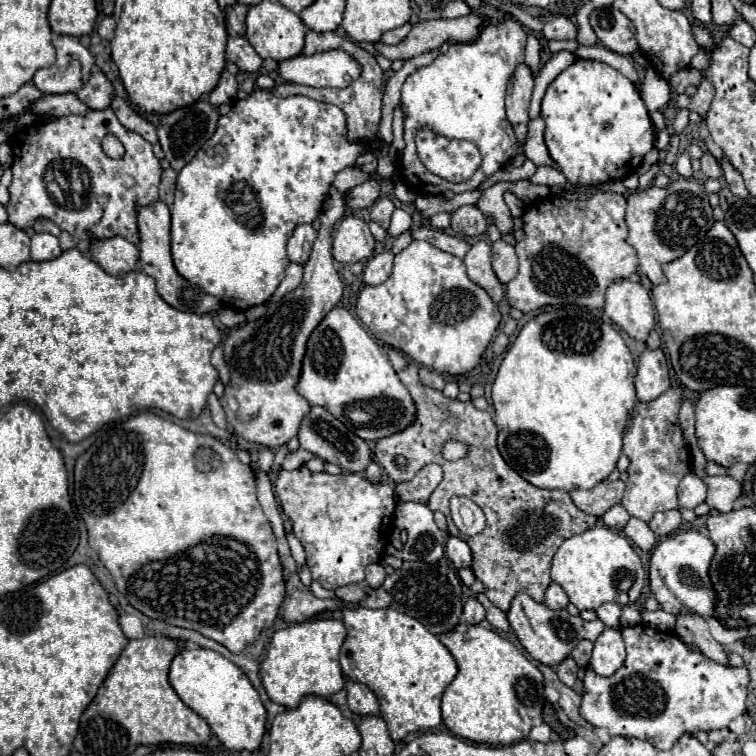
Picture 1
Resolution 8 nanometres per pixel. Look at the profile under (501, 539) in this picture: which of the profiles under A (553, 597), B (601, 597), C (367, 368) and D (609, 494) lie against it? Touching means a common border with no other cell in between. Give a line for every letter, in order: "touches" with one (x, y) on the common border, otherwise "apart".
A: touches (545, 591)
B: touches (559, 548)
C: touches (412, 402)
D: touches (577, 506)

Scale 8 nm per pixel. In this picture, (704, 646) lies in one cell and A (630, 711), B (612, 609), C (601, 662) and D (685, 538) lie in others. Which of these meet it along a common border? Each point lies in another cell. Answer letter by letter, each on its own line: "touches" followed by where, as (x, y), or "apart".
A: touches (713, 659)
B: apart
C: apart
D: touches (692, 613)

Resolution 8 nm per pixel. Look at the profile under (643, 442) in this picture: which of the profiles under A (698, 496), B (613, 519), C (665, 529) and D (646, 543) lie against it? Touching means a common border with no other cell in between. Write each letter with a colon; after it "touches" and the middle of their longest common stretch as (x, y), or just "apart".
A: touches (677, 488)
B: touches (626, 509)
C: touches (662, 511)
D: touches (640, 519)

